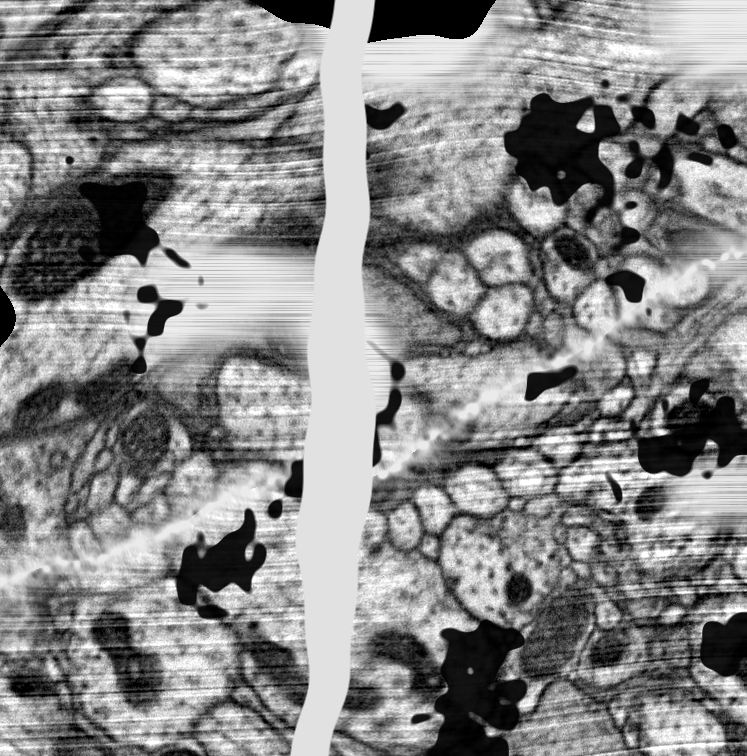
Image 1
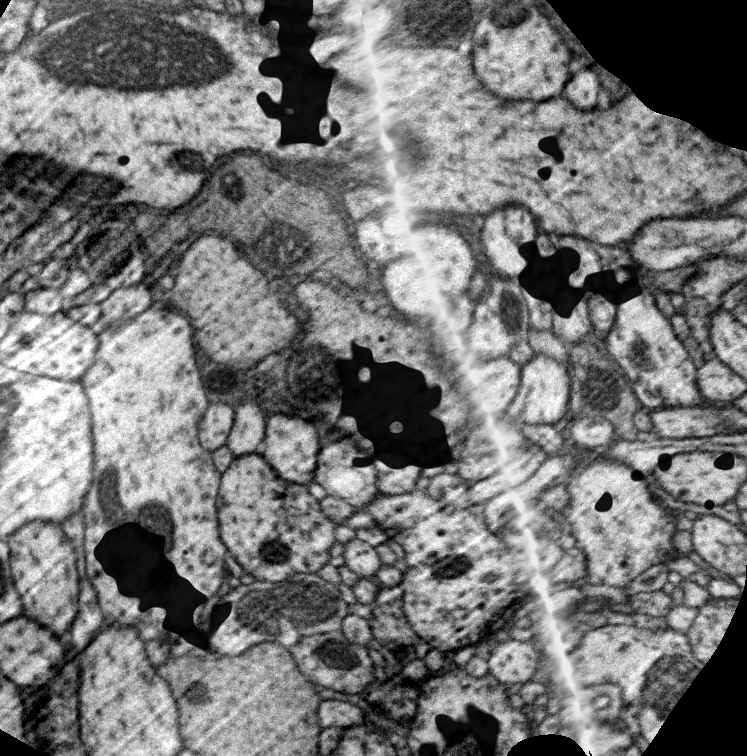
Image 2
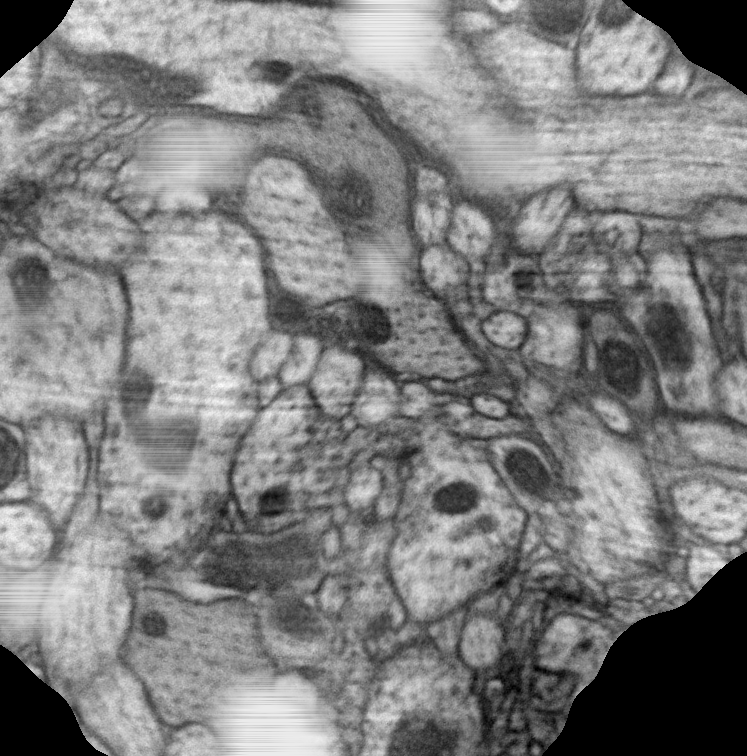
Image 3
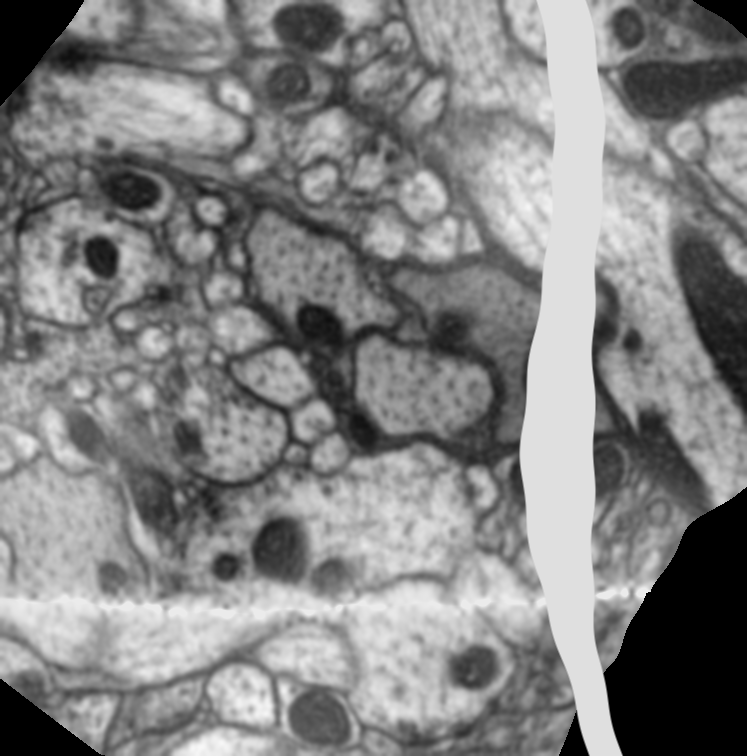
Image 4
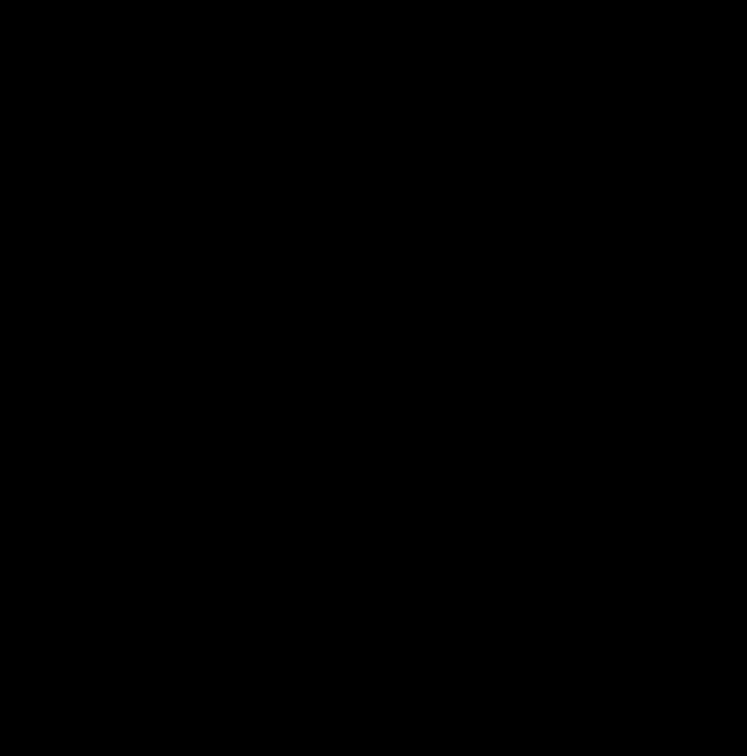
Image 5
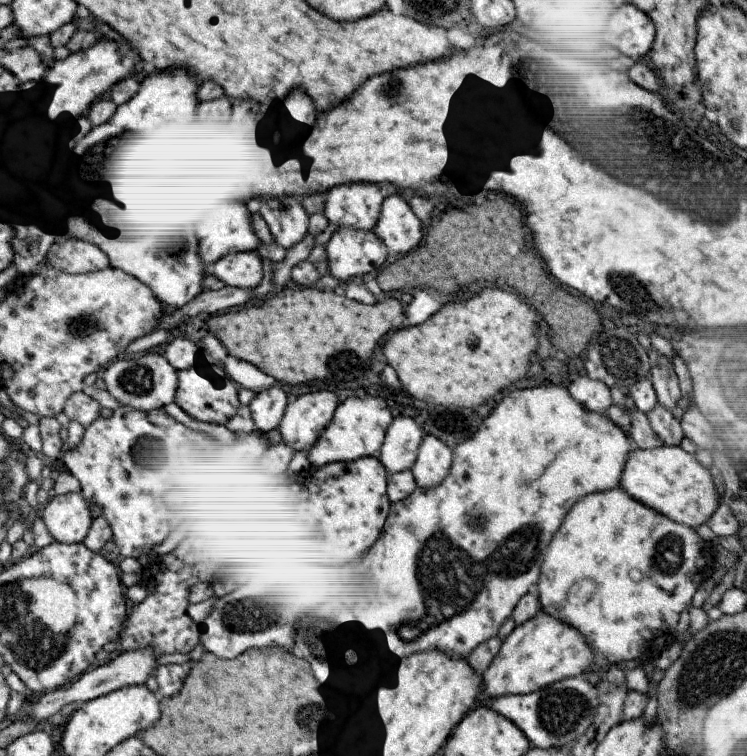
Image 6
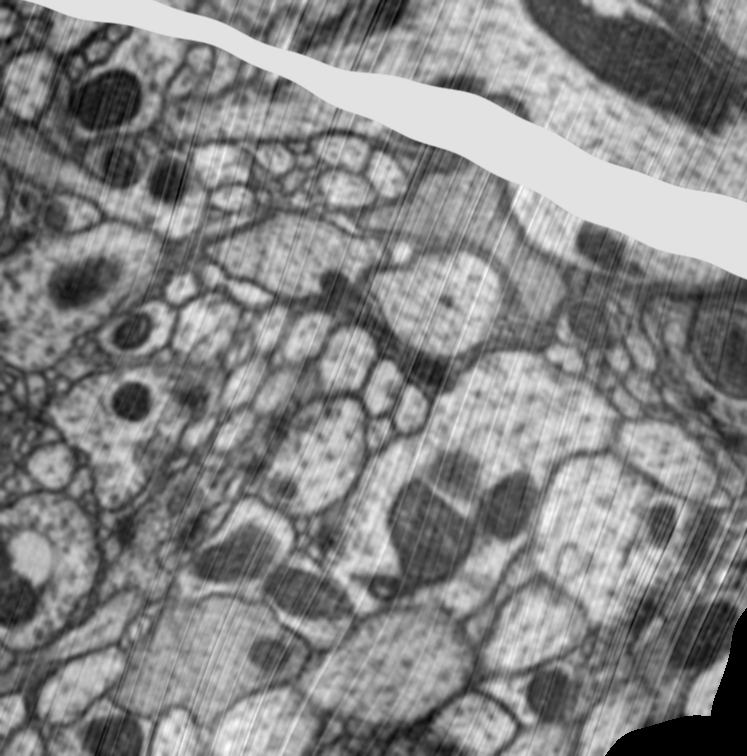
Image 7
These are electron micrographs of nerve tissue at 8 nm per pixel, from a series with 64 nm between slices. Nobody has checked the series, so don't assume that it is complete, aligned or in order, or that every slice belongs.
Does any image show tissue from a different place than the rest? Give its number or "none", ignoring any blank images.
none

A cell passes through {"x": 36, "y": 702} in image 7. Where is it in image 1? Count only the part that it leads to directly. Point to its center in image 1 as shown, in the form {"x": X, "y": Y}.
{"x": 672, "y": 727}

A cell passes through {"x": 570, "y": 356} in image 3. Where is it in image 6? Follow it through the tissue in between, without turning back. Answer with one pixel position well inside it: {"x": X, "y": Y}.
{"x": 221, "y": 229}

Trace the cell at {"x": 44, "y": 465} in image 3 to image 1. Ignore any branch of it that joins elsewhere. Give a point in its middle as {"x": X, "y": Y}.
{"x": 238, "y": 738}

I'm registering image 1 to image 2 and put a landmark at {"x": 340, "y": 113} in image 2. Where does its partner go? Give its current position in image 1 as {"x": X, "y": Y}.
{"x": 312, "y": 169}

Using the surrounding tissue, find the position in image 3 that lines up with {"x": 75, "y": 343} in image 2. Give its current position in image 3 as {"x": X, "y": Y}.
{"x": 119, "y": 238}

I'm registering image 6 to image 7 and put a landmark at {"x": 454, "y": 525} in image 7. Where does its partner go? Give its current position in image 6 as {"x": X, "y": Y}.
{"x": 473, "y": 567}

